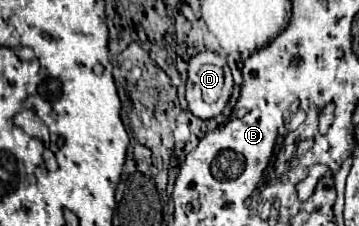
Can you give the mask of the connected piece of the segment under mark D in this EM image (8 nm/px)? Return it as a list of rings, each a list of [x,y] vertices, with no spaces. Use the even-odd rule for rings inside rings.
[[[211,51],[197,53],[189,61],[187,103],[189,111],[199,119],[217,117],[233,91],[233,79],[229,65]]]

